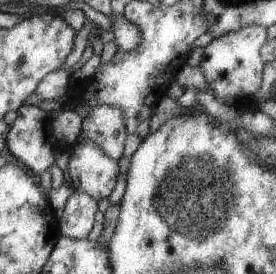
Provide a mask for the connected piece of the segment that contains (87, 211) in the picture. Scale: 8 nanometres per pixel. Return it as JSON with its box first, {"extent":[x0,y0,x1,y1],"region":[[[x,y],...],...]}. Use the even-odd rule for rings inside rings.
{"extent":[59,191,98,240],"region":[[[72,191],[59,220],[59,234],[74,240],[86,239],[96,222],[98,202],[82,192]]]}

